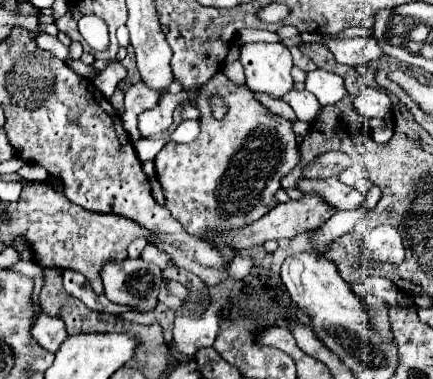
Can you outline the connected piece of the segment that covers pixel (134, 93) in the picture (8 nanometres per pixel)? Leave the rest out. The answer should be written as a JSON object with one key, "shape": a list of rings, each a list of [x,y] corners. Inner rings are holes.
{"shape":[[[143,80],[137,84],[131,84],[125,92],[125,114],[121,116],[121,120],[131,142],[141,139],[137,128],[138,116],[143,110],[149,108],[149,100],[157,102],[157,92],[153,92],[153,88],[147,88]]]}

